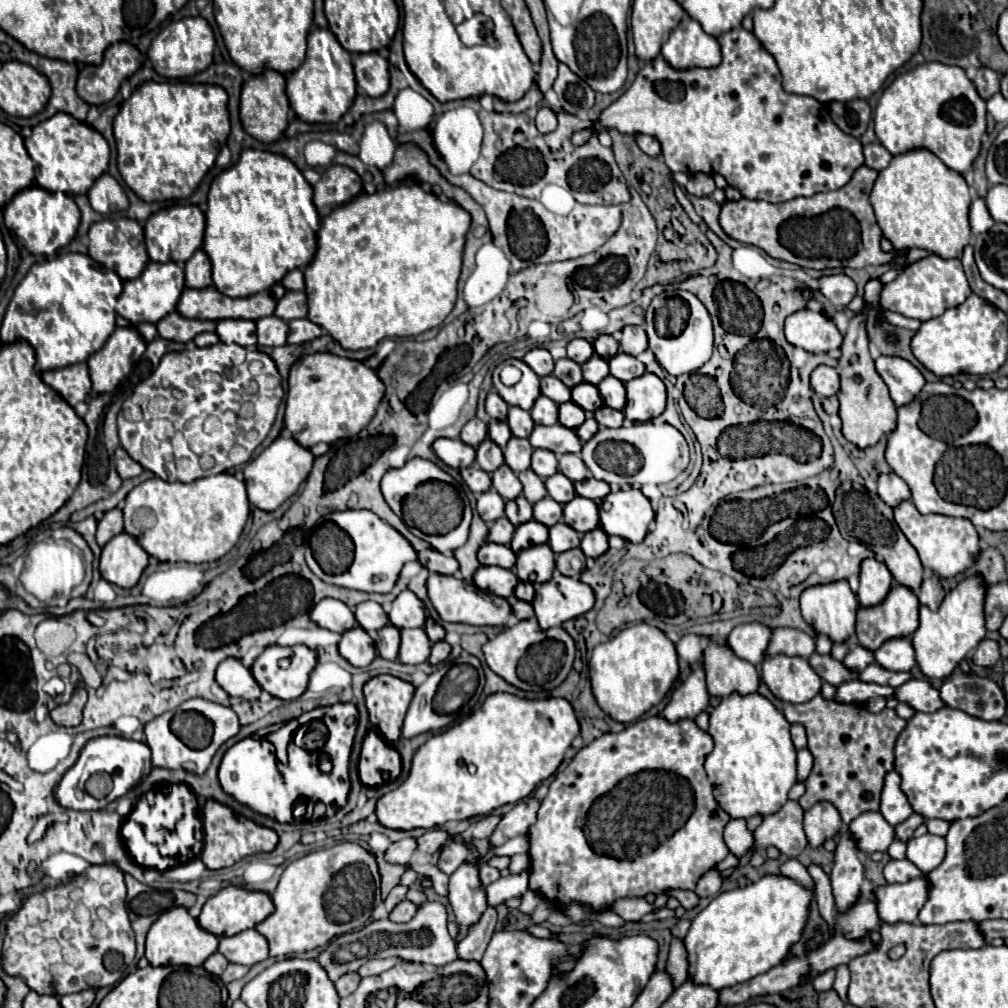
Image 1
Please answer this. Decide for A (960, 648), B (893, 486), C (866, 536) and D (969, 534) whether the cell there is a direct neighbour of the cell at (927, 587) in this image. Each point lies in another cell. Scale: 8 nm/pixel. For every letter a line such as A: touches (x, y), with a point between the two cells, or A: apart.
A: touches (937, 608)
B: apart
C: touches (921, 583)
D: touches (934, 574)

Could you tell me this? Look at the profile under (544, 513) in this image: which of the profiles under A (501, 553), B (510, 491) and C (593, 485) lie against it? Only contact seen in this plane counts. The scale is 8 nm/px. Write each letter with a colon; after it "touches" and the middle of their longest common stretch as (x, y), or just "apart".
A: apart
B: apart
C: apart

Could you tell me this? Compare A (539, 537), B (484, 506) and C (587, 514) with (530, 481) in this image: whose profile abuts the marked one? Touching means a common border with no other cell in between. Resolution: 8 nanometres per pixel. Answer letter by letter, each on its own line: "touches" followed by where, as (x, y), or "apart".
A: apart
B: apart
C: apart

